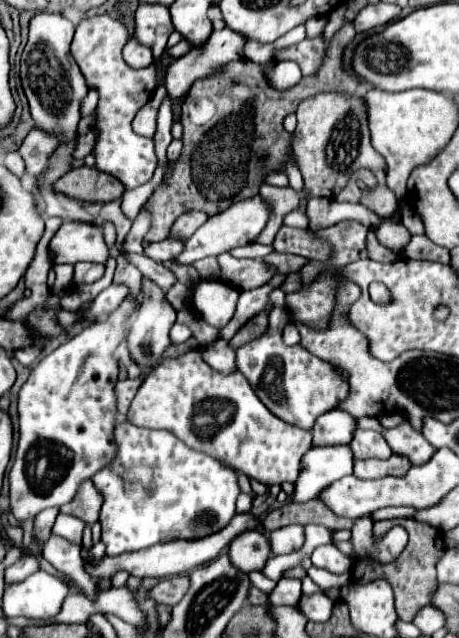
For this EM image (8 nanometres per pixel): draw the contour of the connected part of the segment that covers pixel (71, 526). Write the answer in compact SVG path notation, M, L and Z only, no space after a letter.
M59 514L57 516L57 522L53 526L53 534L65 538L67 542L73 542L73 544L81 544L81 534L83 534L83 528L87 524L81 522L79 518L71 518L71 516L65 516L65 514Z

